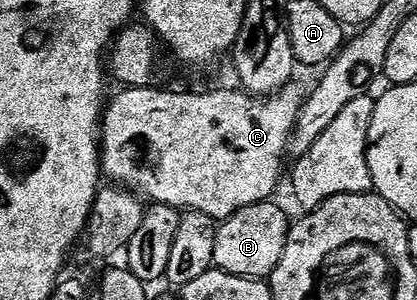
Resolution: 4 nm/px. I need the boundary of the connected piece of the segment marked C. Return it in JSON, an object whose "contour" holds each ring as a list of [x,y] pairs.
{"contour":[[[290,81],[279,91],[272,95],[258,97],[237,91],[160,91],[160,86],[151,87],[125,87],[117,96],[108,100],[107,106],[101,116],[101,170],[106,180],[120,185],[126,189],[132,189],[136,194],[153,203],[171,205],[182,212],[198,211],[207,213],[214,221],[224,221],[232,217],[236,211],[247,205],[264,203],[274,198],[273,190],[281,179],[281,166],[287,163],[289,150],[289,138],[295,129],[295,121],[301,112],[301,106],[305,103],[306,92],[296,87],[296,82]]]}

